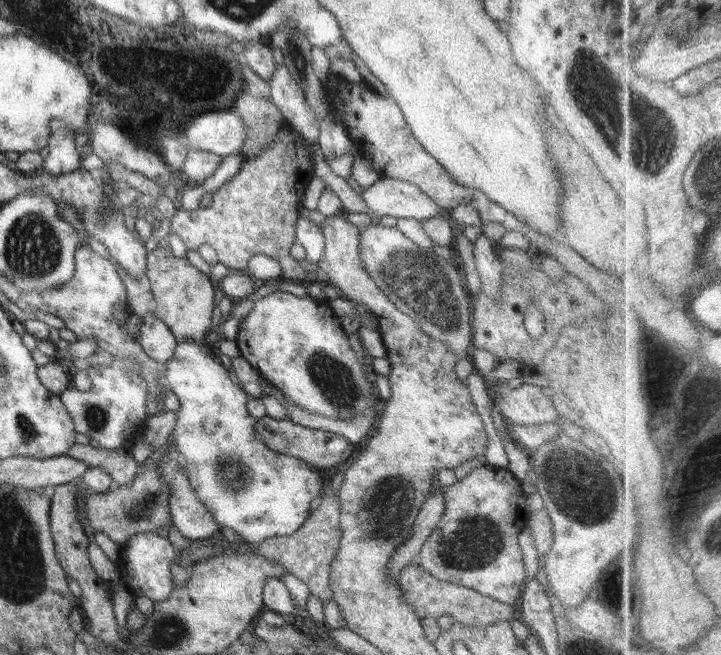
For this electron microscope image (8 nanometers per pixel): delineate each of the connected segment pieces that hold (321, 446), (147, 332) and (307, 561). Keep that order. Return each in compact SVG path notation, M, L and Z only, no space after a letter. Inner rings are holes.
M267 415L257 420L255 434L270 450L275 450L280 454L286 453L318 468L338 467L340 464L349 462L359 447L341 435L299 426L290 420L275 420Z
M146 313L146 317L142 318L138 342L149 358L164 364L173 358L177 345L176 337L168 325L154 313Z
M330 482L324 486L321 497L320 504L312 510L306 522L296 532L290 536L268 538L257 545L257 550L264 557L278 561L286 572L303 580L309 588L309 594L328 601L334 597L334 590L330 586L330 561L334 559L336 549L340 545L341 503L339 496L334 496Z

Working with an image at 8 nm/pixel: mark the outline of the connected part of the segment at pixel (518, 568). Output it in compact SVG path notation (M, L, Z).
M484 464L471 471L465 478L457 480L452 486L446 487L442 490L442 495L446 502L446 511L435 530L422 543L420 566L440 580L471 588L506 604L517 605L527 582L522 549L517 538L527 526L526 522L531 514L530 508L526 506L527 496L522 491L521 482L508 468Z

